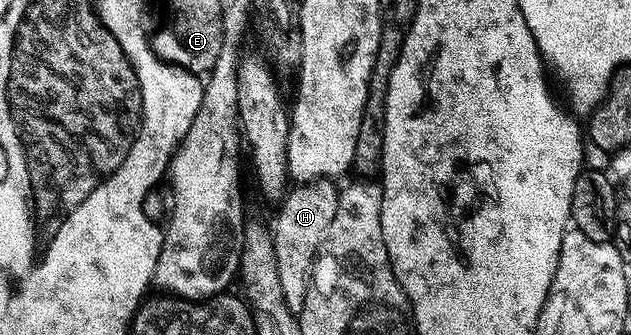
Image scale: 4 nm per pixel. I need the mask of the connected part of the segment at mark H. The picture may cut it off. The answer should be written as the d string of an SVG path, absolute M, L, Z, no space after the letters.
M331 179L311 180L307 184L297 184L285 194L284 200L279 204L280 209L276 215L272 230L274 233L274 249L276 257L276 274L280 277L280 293L284 293L284 301L293 315L301 316L304 297L308 293L310 284L310 271L314 268L314 258L318 255L320 245L328 233L328 225L336 215L339 188Z

